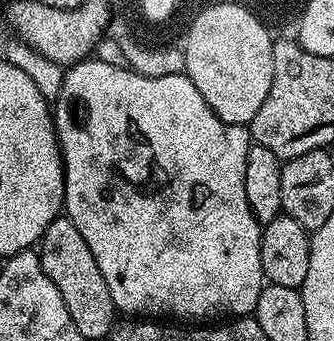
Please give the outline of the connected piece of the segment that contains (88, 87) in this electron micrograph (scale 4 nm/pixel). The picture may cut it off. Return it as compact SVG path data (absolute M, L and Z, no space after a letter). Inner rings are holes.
M95 56L87 58L85 62L77 62L66 70L64 84L52 102L52 117L58 146L62 150L62 175L66 181L65 217L76 224L76 232L84 236L92 256L96 256L96 265L104 276L104 284L108 284L108 292L112 292L112 304L119 315L137 316L142 320L169 320L174 324L210 324L215 320L253 315L264 279L260 264L262 226L252 216L252 208L248 208L248 195L244 193L244 168L252 145L246 126L220 121L212 108L208 108L204 96L196 92L196 84L192 84L185 73L149 78L131 68L114 68Z

